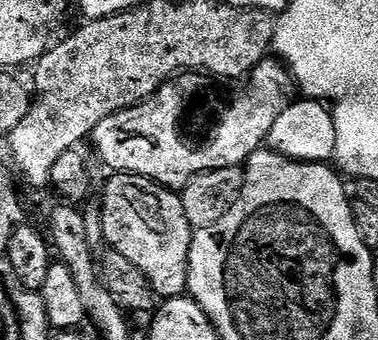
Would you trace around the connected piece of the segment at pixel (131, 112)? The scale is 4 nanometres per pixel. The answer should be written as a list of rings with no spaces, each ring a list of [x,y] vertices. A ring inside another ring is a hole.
[[[279,60],[259,61],[241,84],[245,85],[229,101],[212,101],[209,105],[204,102],[204,81],[205,78],[200,75],[177,75],[145,101],[139,101],[134,107],[102,119],[102,123],[94,127],[90,138],[90,145],[96,148],[97,159],[106,168],[112,169],[108,171],[113,174],[129,173],[135,177],[145,177],[151,184],[168,191],[183,190],[193,177],[203,173],[243,166],[250,159],[250,155],[257,153],[267,142],[278,115],[290,104],[290,74]],[[184,105],[192,105],[192,109],[184,113]],[[184,117],[192,121],[192,125],[184,125]]]

